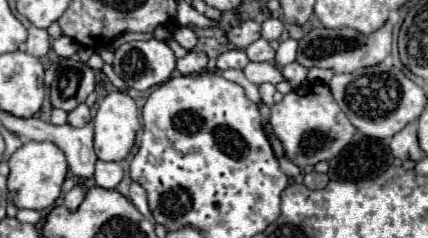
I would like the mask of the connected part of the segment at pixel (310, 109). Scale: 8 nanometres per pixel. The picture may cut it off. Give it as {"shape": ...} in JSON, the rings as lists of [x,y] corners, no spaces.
{"shape":[[[303,84],[285,94],[279,104],[271,106],[271,130],[281,140],[285,156],[299,168],[333,160],[353,138],[355,128],[341,112],[325,84]]]}

